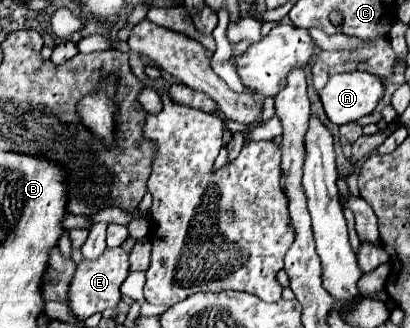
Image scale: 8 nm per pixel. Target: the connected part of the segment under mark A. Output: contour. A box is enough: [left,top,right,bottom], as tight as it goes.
[320,70,384,124]

